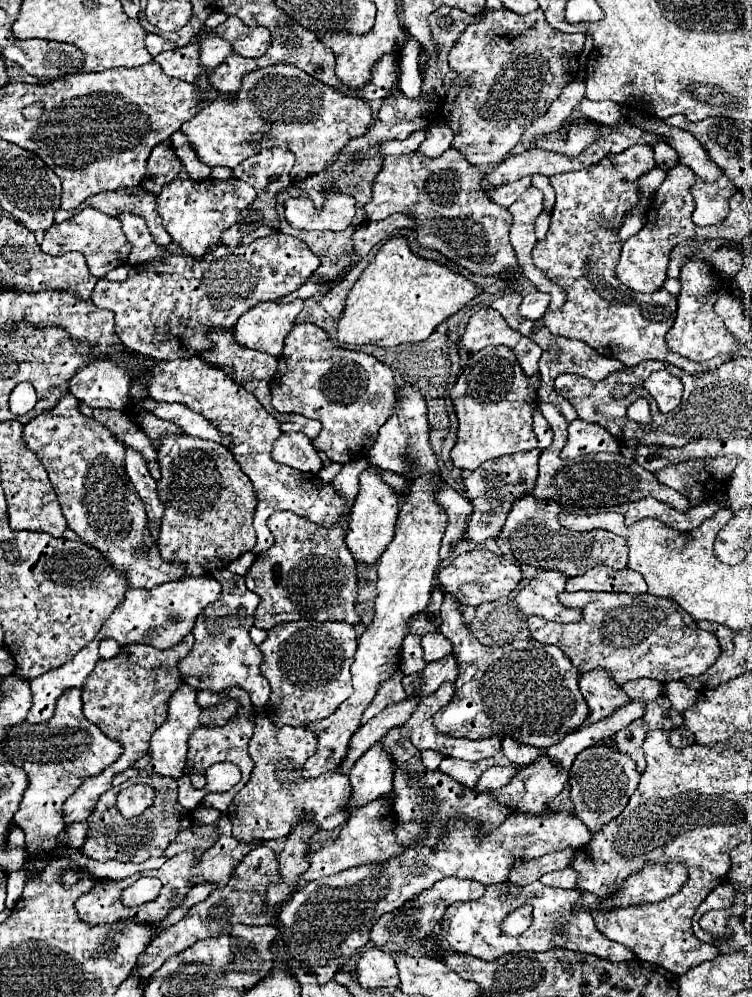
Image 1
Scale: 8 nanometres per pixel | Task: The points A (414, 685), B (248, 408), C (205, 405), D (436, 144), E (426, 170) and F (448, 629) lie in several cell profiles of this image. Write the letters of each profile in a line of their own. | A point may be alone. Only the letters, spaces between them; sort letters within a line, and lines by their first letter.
A
B C
D
E
F

